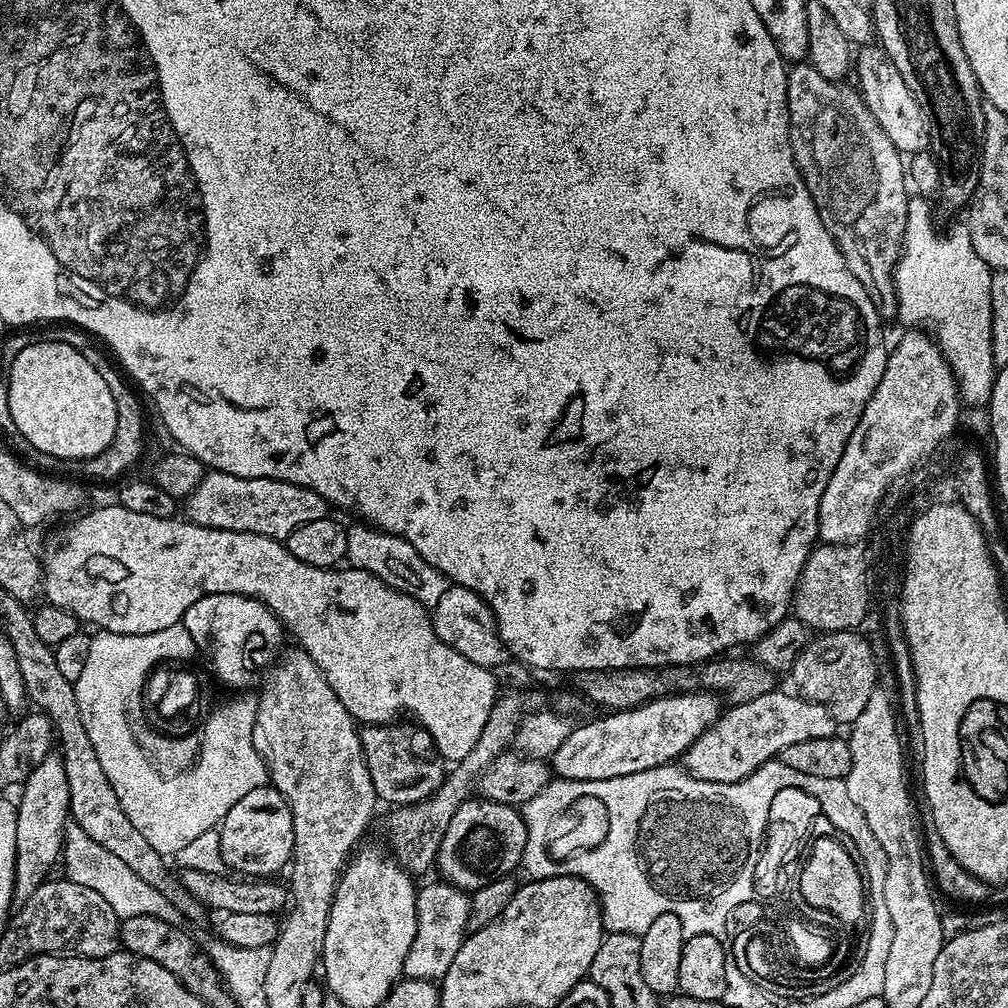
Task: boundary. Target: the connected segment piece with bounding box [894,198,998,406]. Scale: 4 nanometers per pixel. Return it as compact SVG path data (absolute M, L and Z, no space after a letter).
M912 198L908 201L908 211L904 218L904 239L902 243L902 255L896 261L896 271L894 273L894 281L896 283L896 299L898 301L898 320L908 324L904 326L919 326L921 329L927 330L934 337L937 344L940 345L940 353L948 360L948 365L952 368L952 373L956 379L956 388L960 391L961 401L965 405L980 404L987 405L988 399L992 397L992 382L994 373L997 371L998 365L992 359L992 278L993 269L989 268L986 262L982 262L982 258L978 258L978 254L974 250L974 246L970 242L970 234L967 227L952 228L948 233L939 232L936 224L932 221L932 208L927 199Z

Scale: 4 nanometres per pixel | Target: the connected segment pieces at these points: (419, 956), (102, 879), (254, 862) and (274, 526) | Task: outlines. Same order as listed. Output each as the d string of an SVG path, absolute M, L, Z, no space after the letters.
M443 878L435 879L429 884L421 883L416 889L418 930L404 963L404 976L410 980L443 980L446 970L450 970L450 962L454 962L454 954L458 954L469 931L468 919L472 909L469 893L454 887Z
M75 822L69 823L64 829L62 868L63 864L63 875L67 879L78 882L78 886L90 886L90 890L98 890L98 894L102 894L102 898L110 902L114 914L120 917L121 921L149 916L162 918L162 922L175 925L181 923L179 910L172 905L170 898L166 898L166 894L154 890L154 886L149 886L147 882L142 882L142 878L138 878L138 874L134 874L134 870L130 870L126 862L114 858L114 854L110 854L106 846L98 846L98 842L94 842L94 838L90 838L90 834L86 834L86 830L82 830L82 826Z
M265 786L250 790L226 815L219 825L222 858L233 873L245 872L248 878L272 878L275 872L289 867L294 846L292 811L277 788Z
M205 471L202 482L188 497L187 519L198 526L262 534L281 542L306 522L318 522L329 515L330 505L306 486L270 478L238 478L225 472Z

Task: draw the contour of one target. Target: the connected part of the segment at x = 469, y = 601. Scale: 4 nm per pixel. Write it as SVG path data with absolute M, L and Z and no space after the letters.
M452 584L446 590L446 594L438 598L430 615L438 638L442 638L446 646L458 650L462 658L470 658L470 662L489 670L499 669L500 665L509 659L510 653L505 648L496 625L496 615L490 610L488 603L474 590L461 584Z

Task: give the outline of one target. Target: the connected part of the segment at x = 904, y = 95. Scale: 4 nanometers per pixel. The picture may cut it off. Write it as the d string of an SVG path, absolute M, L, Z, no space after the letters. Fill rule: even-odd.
M872 42L863 45L854 56L854 76L855 72L860 97L866 102L870 114L874 114L878 126L882 126L886 138L890 138L902 154L925 151L929 147L926 118L914 94L910 94L910 86L906 86L902 74L898 74L898 66L890 62L884 49Z

